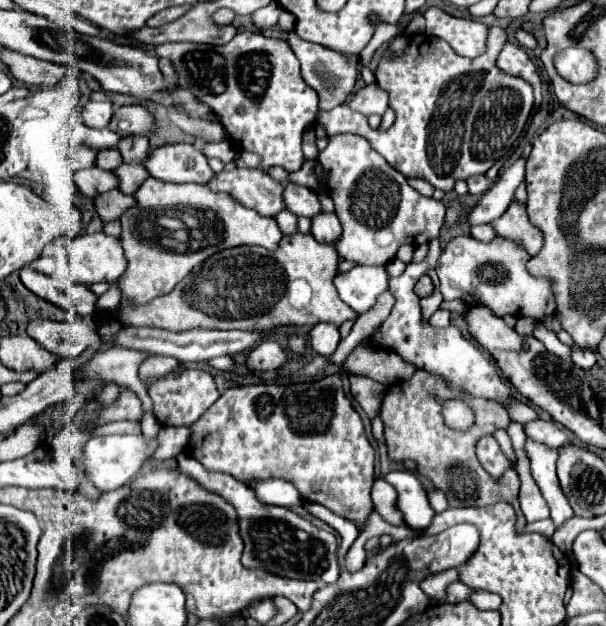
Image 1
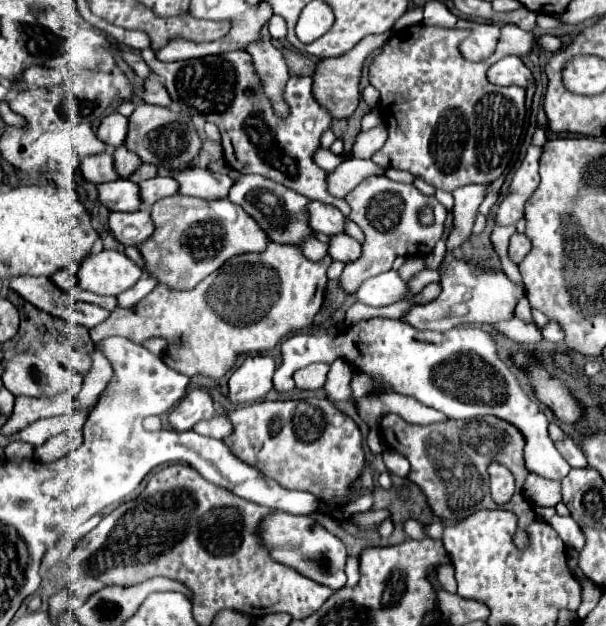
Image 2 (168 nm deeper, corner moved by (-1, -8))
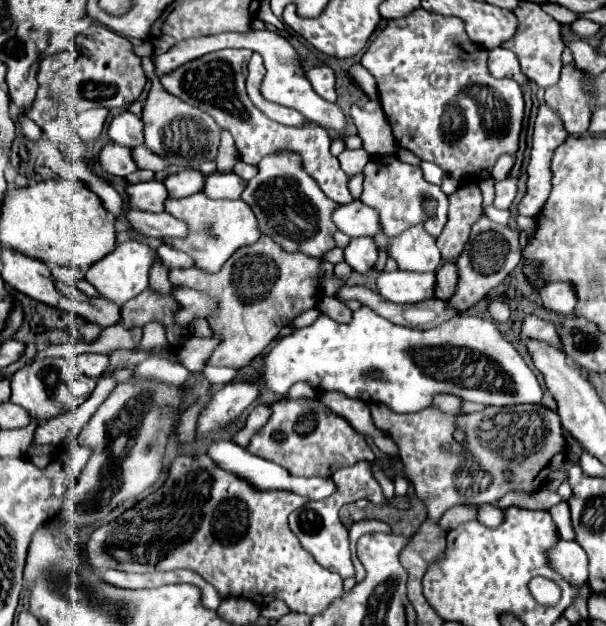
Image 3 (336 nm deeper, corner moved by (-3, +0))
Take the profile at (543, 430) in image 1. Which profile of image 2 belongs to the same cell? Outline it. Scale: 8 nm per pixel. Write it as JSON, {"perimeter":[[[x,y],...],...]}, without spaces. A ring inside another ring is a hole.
{"perimeter":[[[570,437],[562,439],[562,441],[556,441],[554,447],[560,451],[560,455],[572,465],[572,467],[586,467],[586,455],[584,451],[580,449],[580,445],[576,445]]]}

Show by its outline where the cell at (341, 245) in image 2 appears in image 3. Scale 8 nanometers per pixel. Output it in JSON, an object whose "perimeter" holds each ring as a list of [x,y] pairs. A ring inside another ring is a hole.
{"perimeter":[[[358,237],[352,239],[350,245],[344,249],[346,263],[356,271],[356,273],[368,273],[374,269],[376,259],[378,259],[378,245],[374,243],[372,237]]]}

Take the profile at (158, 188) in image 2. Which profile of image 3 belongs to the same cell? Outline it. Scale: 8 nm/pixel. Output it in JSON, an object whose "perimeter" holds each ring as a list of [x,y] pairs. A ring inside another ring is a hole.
{"perimeter":[[[186,169],[186,171],[180,171],[176,175],[170,175],[164,181],[164,185],[166,185],[168,193],[170,193],[170,199],[180,199],[180,197],[200,193],[202,187],[204,187],[204,175],[200,171]]]}

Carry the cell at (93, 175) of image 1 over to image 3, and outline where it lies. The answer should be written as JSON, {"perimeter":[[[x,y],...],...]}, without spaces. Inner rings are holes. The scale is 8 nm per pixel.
{"perimeter":[[[148,181],[148,183],[138,183],[128,187],[130,203],[132,207],[138,207],[142,211],[152,211],[152,213],[162,213],[164,203],[168,199],[168,189],[160,181]]]}

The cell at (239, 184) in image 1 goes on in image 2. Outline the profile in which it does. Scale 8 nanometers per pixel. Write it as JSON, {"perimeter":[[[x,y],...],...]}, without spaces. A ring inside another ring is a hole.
{"perimeter":[[[240,175],[238,181],[234,181],[228,199],[240,205],[246,213],[250,213],[250,217],[254,217],[258,225],[266,233],[270,233],[270,239],[276,243],[298,245],[306,235],[312,235],[312,229],[308,227],[308,215],[306,215],[308,199],[262,175]]]}

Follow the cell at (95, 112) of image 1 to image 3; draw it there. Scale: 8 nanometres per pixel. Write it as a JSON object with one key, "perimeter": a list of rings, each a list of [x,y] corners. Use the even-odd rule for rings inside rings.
{"perimeter":[[[126,111],[126,113],[120,113],[112,119],[112,123],[108,127],[108,137],[114,143],[132,149],[132,147],[144,145],[144,131],[142,129],[144,129],[142,119],[132,115],[130,111]]]}

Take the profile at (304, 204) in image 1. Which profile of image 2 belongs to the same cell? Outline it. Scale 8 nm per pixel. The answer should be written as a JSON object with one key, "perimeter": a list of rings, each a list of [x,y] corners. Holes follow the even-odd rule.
{"perimeter":[[[310,201],[306,205],[306,211],[308,211],[308,225],[312,227],[312,231],[320,231],[326,235],[344,231],[344,215],[334,205]]]}

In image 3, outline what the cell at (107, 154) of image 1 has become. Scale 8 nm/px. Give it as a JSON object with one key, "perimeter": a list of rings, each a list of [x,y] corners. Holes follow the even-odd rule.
{"perimeter":[[[136,147],[136,149],[132,149],[132,157],[134,157],[134,161],[138,163],[138,167],[140,169],[150,169],[150,171],[162,171],[162,169],[166,169],[166,163],[164,163],[164,159],[160,157],[160,155],[156,155],[156,153],[152,153],[148,147]]]}

